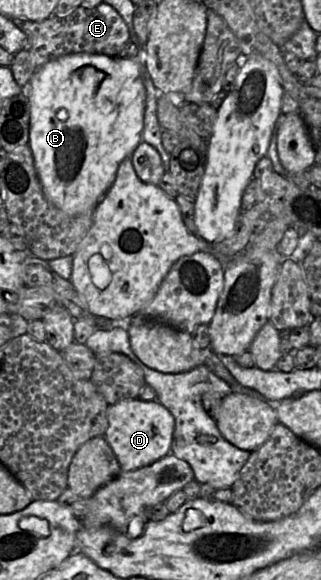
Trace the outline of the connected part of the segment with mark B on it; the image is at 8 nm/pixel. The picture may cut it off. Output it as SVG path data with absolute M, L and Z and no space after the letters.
M73 53L48 62L32 75L29 147L47 199L62 211L70 215L95 211L114 183L120 163L143 141L146 90L141 66L139 58Z

